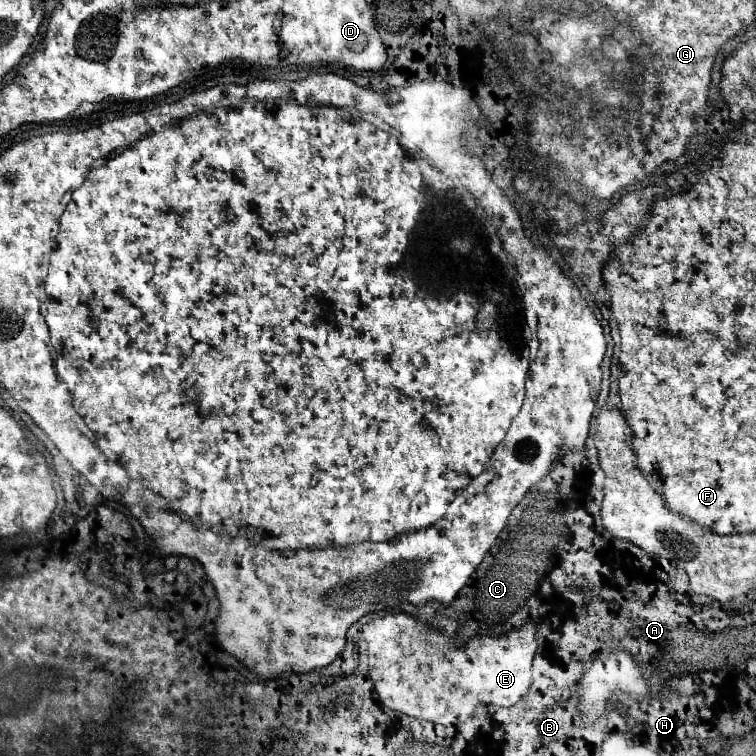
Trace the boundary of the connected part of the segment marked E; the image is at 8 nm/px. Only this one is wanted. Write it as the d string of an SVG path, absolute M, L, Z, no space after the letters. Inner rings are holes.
M388 614L384 618L374 618L364 628L364 638L368 642L370 676L380 702L392 710L434 724L462 724L470 718L470 714L444 714L444 702L450 702L450 706L458 710L464 708L464 712L474 710L478 704L516 704L528 692L532 682L532 658L536 654L536 626L532 622L502 636L474 636L464 648L456 648L454 640L430 632L430 628L422 626L412 616Z

